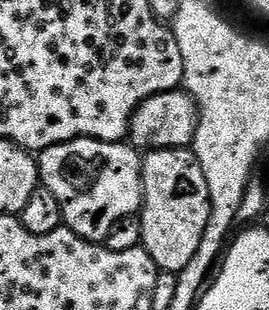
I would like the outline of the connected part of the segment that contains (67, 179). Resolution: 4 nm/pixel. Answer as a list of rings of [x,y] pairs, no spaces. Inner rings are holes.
[[[71,140],[58,146],[50,146],[39,153],[40,178],[43,187],[58,198],[62,206],[64,224],[71,232],[78,233],[82,238],[103,242],[106,234],[110,234],[110,226],[118,222],[118,218],[126,218],[139,213],[144,203],[144,170],[142,156],[131,143],[117,142],[111,144],[105,140]]]

